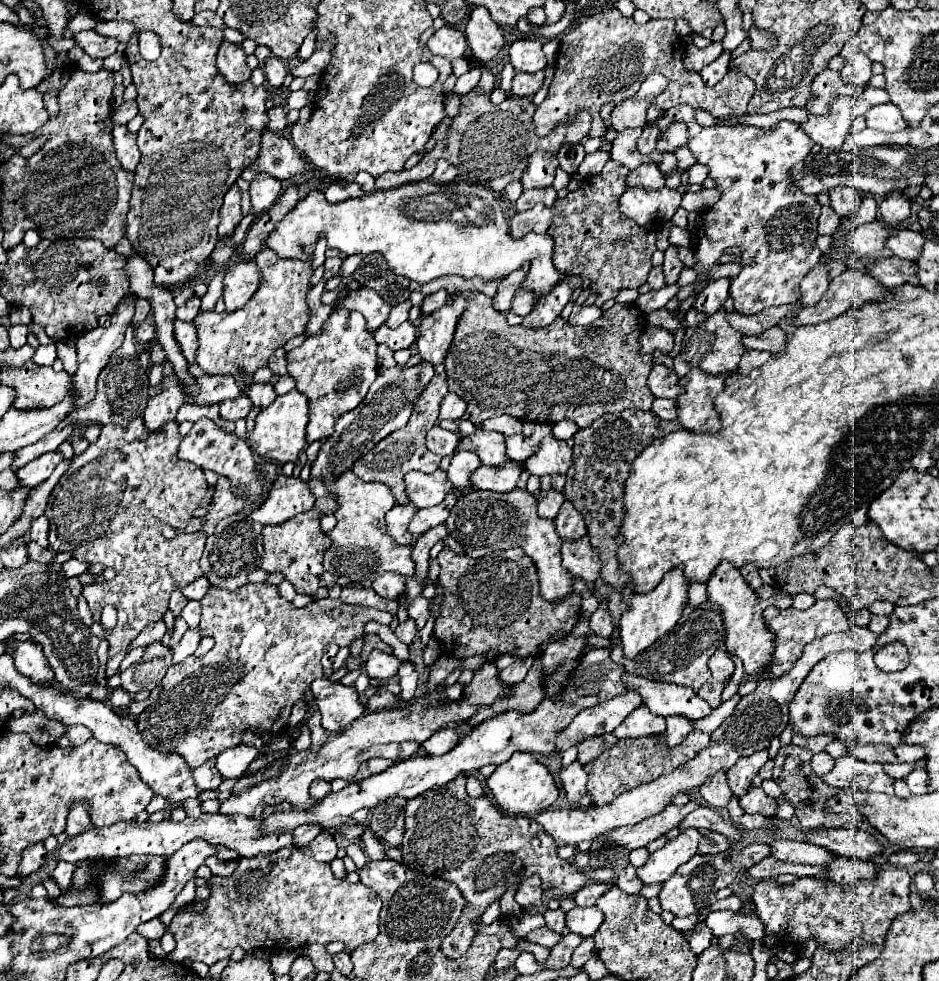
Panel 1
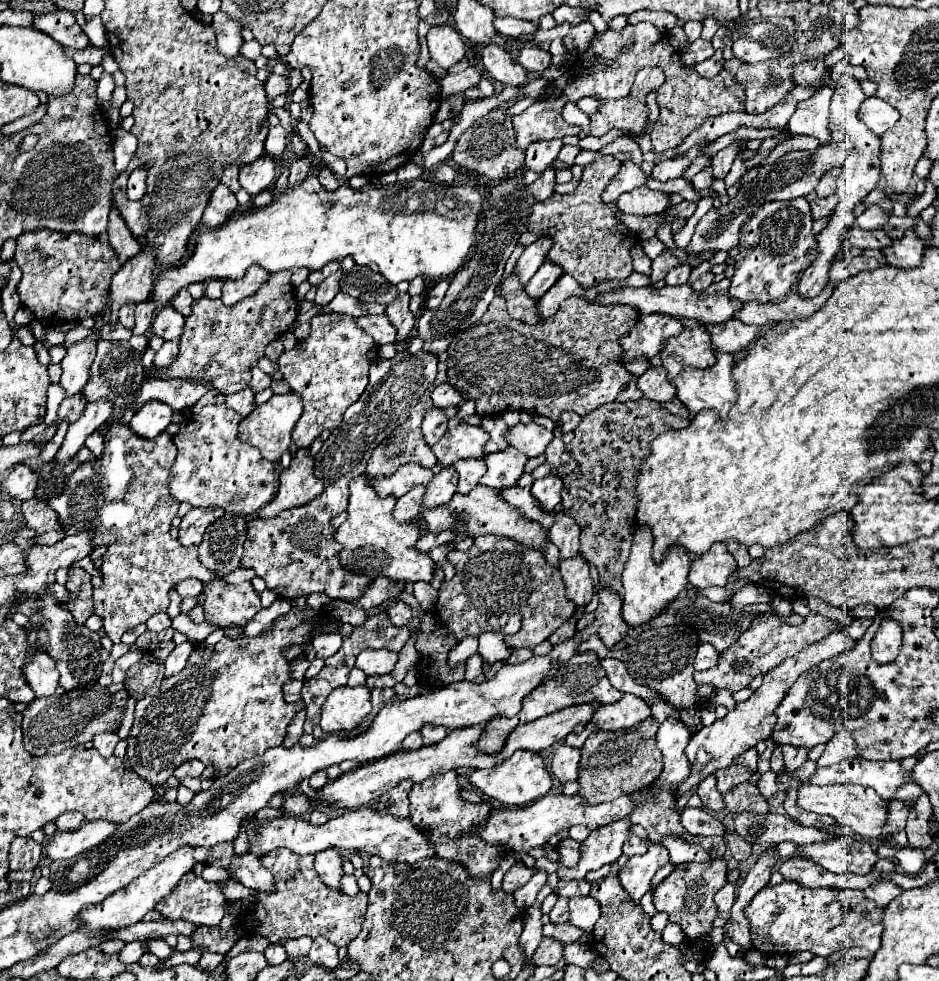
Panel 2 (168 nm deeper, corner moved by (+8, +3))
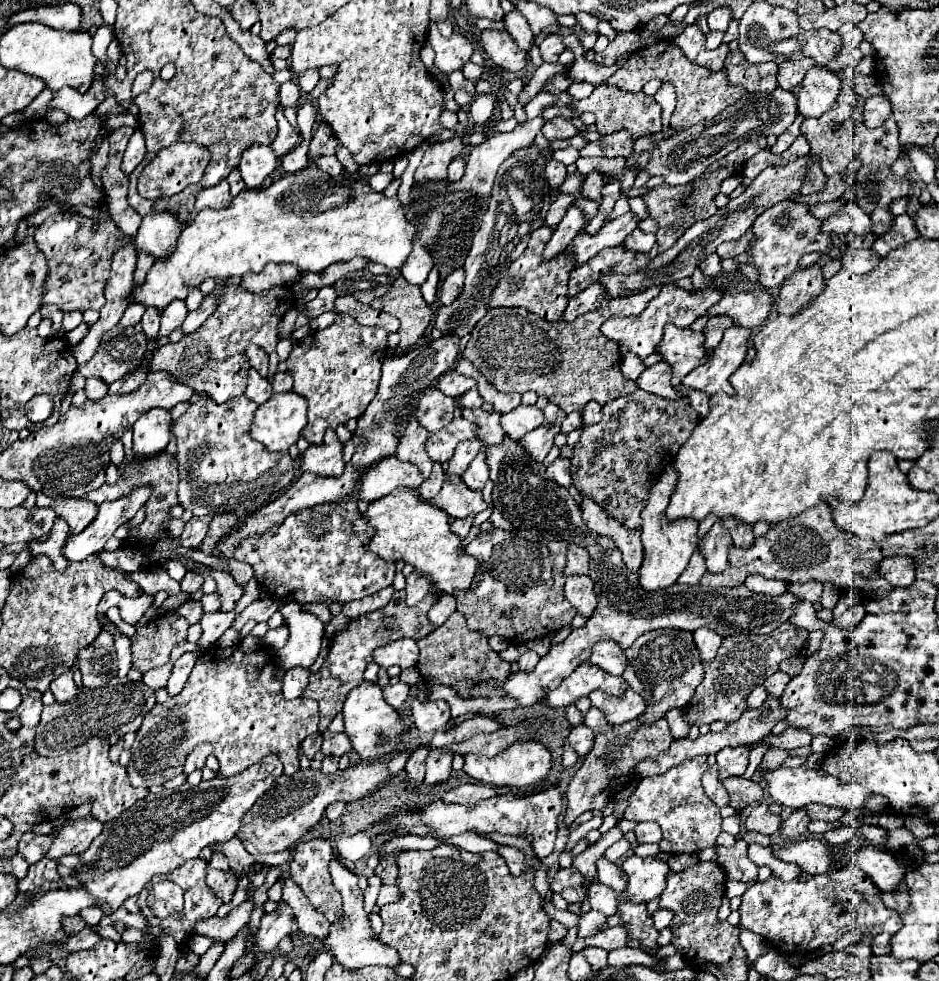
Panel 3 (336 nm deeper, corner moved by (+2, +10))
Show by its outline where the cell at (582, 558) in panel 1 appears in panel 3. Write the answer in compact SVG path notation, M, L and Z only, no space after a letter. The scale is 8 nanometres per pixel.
M569 575L565 581L565 597L583 617L589 617L597 607L597 595L587 575Z

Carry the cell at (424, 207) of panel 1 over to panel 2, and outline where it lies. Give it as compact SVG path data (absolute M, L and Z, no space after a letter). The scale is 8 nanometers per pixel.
M307 176L299 186L295 188L287 188L283 194L275 196L275 200L265 206L265 208L249 208L249 210L243 210L243 212L233 212L221 226L217 228L211 228L211 230L201 230L195 238L195 248L193 248L193 254L179 266L173 266L173 268L165 268L157 282L155 282L155 288L153 288L153 294L151 294L151 302L157 302L157 304L167 304L175 298L175 294L179 294L179 290L187 288L189 284L193 282L205 282L205 280L211 280L211 278L219 278L219 280L237 280L237 278L243 278L243 274L247 272L249 266L253 264L259 264L261 268L269 270L269 272L281 272L281 270L299 270L299 268L307 268L307 270L321 270L325 264L333 262L333 260L343 260L347 256L353 256L353 260L361 266L371 266L375 264L379 268L379 272L391 282L391 284L399 284L401 280L407 280L411 282L413 278L417 276L423 276L423 278L451 278L469 258L469 250L471 250L471 244L473 244L473 238L475 238L475 228L477 228L477 220L479 220L479 212L481 212L481 204L483 198L479 196L479 192L471 186L443 186L443 184L437 184L437 182L429 182L429 180L423 180L423 178L417 178L417 180L411 180L411 182L397 182L393 186L387 186L387 188L379 188L379 186L363 186L361 190L353 190L351 186L339 186L337 190L333 192L327 192L323 190L323 186L319 184L317 176Z

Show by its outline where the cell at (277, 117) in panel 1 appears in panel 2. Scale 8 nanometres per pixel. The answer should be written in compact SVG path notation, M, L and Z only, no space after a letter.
M277 124L277 126L271 126L271 128L269 128L267 142L265 142L265 152L267 152L269 156L279 156L279 154L285 150L287 142L289 142L289 140L287 140L287 130L281 128L279 124Z

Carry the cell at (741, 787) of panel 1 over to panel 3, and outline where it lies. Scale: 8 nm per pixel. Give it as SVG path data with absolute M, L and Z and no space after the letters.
M747 745L739 747L725 747L717 753L717 765L719 765L719 779L727 779L733 775L743 775L749 763L751 749Z

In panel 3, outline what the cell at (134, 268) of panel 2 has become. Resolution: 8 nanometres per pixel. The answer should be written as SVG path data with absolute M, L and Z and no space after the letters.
M169 211L147 215L143 217L139 233L133 239L135 251L153 255L155 261L167 261L167 255L175 251L181 229L181 223L177 223L177 217L169 215Z

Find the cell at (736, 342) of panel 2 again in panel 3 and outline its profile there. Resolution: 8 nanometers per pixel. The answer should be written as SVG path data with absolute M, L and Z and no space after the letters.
M715 315L715 317L709 317L707 327L703 329L703 333L707 335L707 343L705 343L705 347L715 349L715 347L719 345L719 341L721 341L725 329L729 329L729 327L733 327L733 325L735 325L733 319L729 319L727 315Z

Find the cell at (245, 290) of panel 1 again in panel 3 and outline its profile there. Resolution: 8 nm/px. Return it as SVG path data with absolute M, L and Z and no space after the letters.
M267 263L263 271L253 273L253 275L243 275L241 287L249 293L261 293L269 287L275 285L287 285L293 283L293 279L299 275L297 267L293 265L277 265L277 263Z

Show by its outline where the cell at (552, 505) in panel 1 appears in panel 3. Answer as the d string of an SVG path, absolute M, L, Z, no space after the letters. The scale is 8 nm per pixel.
M555 459L549 467L547 467L547 479L553 479L557 485L561 487L569 487L571 485L571 471L569 471L569 459Z

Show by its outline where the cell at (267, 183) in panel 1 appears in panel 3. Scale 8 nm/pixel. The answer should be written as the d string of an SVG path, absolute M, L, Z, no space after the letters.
M251 145L249 149L243 151L239 171L249 189L259 187L275 169L277 169L277 157L273 155L271 147Z

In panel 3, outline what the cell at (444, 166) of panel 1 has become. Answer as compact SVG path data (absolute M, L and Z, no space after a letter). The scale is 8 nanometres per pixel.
M461 157L453 159L449 169L447 169L447 179L449 181L459 181L463 177L463 173L465 173L465 161Z

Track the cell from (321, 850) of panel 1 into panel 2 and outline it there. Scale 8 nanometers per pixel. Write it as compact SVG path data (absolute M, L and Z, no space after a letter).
M335 848L323 850L315 856L315 870L325 886L333 890L341 890L343 864L341 864L341 854Z

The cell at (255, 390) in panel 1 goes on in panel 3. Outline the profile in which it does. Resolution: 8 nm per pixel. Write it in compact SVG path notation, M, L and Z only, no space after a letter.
M249 347L249 351L245 351L245 355L249 357L251 367L261 375L261 377L269 377L269 369L267 369L267 353L261 351L261 347Z

